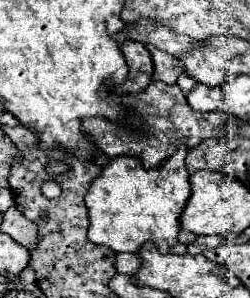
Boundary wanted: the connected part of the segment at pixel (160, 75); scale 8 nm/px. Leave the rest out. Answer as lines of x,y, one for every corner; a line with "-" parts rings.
148,45
146,47
152,55
152,63
154,63
154,73
152,73
152,79
156,81
162,81
166,85
174,85
178,75
182,73
182,67
176,65
174,57
170,57
168,53
162,53
160,49
156,49
154,45

